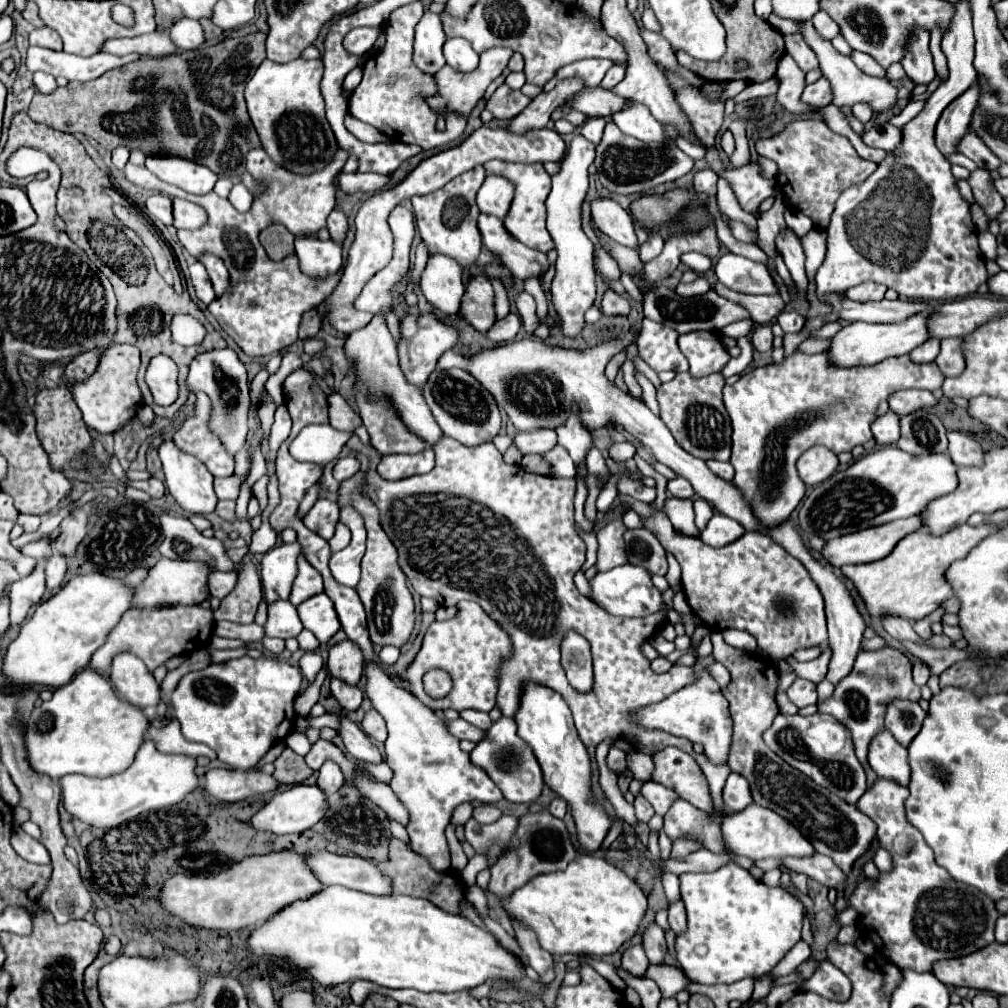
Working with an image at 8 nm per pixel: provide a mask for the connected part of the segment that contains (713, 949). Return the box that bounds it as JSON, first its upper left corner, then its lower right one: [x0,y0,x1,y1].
[675,861,805,985]

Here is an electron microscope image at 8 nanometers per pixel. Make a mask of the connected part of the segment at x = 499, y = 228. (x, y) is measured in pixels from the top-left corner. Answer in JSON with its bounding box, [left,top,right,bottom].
[479,215,549,279]

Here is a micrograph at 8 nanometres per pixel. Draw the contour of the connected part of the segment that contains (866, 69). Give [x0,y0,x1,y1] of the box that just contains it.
[851,51,887,79]

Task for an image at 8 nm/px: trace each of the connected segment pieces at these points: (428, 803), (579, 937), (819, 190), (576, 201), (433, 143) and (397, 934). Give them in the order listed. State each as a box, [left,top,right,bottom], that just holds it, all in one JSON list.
[[363,661,503,871],[499,855,647,955],[755,119,875,229],[547,135,595,337],[349,1,467,151],[245,885,523,993]]

